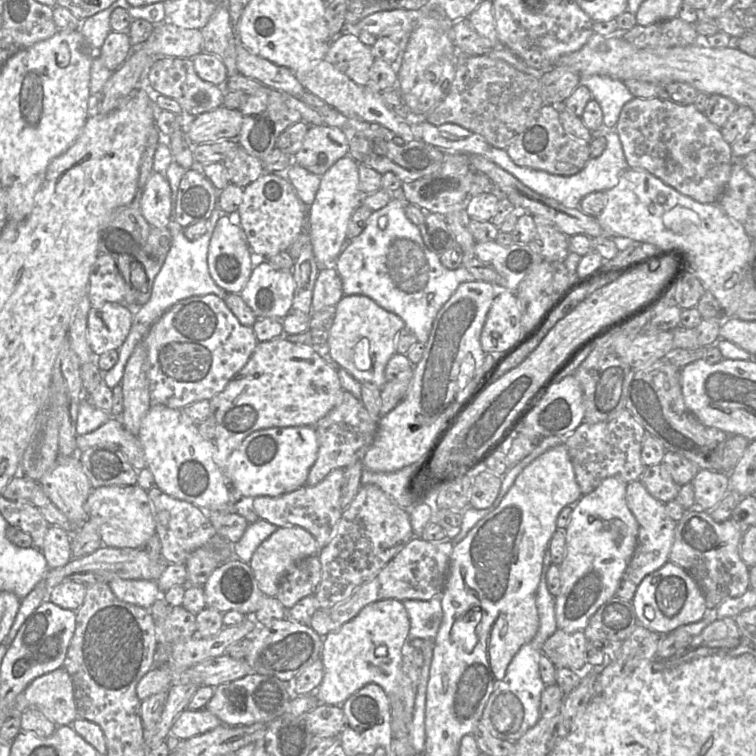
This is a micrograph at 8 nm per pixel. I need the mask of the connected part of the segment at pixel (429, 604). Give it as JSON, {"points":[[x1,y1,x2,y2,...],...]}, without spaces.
{"points":[[435,595,430,600,407,599,402,601,410,619,408,640,433,640,443,619,441,595]]}

